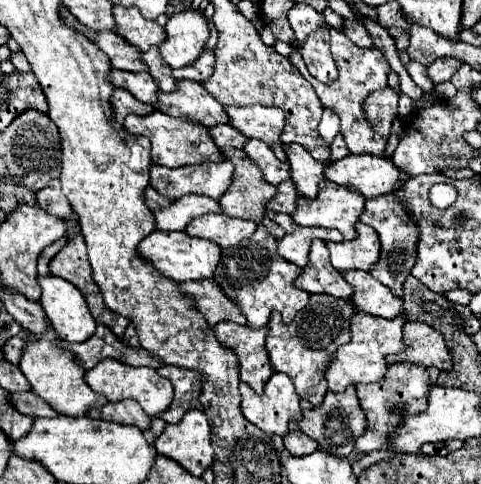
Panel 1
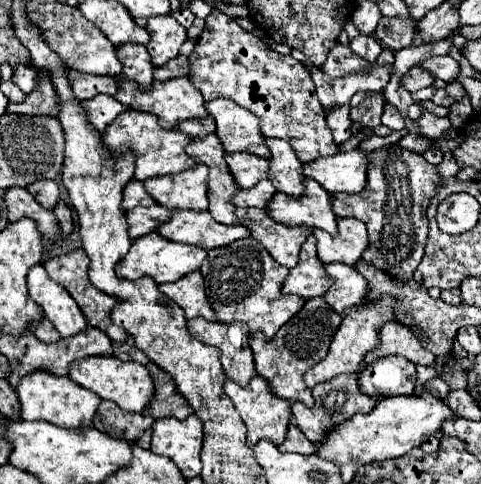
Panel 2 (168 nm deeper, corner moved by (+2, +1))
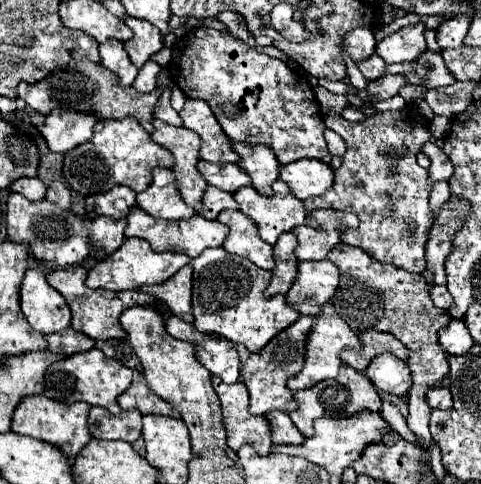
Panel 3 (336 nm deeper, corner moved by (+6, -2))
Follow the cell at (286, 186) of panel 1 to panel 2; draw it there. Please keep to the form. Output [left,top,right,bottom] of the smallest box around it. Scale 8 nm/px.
[234,179,276,209]

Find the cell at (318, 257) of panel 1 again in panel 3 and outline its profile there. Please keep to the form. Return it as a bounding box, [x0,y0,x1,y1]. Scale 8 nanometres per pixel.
[264,232,298,298]

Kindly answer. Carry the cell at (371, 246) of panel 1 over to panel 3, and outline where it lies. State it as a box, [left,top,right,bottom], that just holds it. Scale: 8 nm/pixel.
[292,210,356,260]

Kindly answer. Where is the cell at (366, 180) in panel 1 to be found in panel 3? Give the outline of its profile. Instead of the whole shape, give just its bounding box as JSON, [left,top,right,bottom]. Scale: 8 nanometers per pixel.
[278,158,334,200]

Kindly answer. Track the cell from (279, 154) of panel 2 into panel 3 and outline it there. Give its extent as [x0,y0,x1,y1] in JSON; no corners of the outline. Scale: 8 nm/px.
[232,142,280,196]

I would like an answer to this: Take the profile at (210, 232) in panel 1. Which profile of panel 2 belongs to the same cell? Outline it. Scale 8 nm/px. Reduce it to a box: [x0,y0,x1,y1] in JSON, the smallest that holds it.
[158,211,250,249]

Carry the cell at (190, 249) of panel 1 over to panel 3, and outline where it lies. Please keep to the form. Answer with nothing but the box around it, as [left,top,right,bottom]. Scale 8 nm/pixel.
[84,238,190,292]

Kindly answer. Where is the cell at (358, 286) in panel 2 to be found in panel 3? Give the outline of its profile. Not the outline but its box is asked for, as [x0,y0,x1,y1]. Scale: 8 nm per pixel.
[284,260,340,316]

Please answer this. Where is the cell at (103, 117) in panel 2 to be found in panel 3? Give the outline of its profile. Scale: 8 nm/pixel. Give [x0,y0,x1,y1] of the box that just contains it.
[14,106,96,152]

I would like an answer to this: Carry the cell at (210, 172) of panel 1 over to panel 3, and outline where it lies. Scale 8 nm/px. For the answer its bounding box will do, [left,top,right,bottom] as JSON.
[136,168,194,220]

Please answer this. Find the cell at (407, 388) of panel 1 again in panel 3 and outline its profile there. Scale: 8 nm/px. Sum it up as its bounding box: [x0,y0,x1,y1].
[366,354,412,396]

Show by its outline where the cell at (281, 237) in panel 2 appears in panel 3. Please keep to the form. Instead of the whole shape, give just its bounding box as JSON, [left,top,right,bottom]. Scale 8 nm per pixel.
[216,210,272,270]

